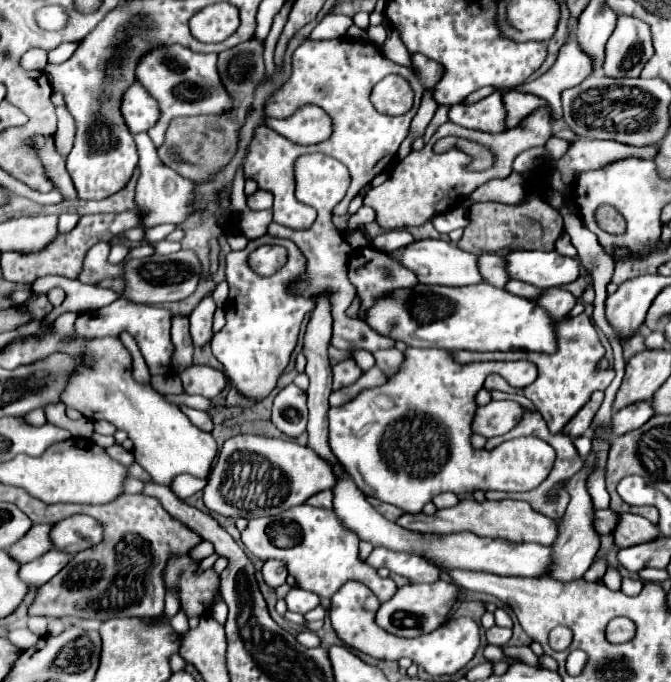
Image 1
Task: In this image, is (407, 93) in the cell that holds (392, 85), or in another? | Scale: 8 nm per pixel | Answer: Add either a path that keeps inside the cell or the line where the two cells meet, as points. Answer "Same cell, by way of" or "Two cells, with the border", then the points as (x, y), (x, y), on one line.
Same cell, by way of (396, 94)

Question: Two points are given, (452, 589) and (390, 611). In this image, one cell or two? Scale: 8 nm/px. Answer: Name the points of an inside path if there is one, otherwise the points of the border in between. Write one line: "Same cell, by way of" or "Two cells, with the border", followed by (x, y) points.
Same cell, by way of (390, 607)

